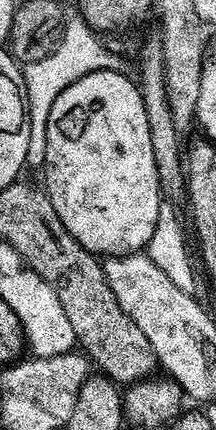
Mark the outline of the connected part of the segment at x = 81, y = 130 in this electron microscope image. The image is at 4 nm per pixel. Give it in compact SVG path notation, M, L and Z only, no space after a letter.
M108 71L92 73L82 80L75 81L55 102L54 108L51 110L49 125L43 129L43 136L45 136L45 181L43 181L43 187L49 194L51 206L55 206L55 214L59 214L66 230L87 251L101 258L108 257L110 254L125 254L130 250L148 246L152 242L152 235L155 234L156 224L159 222L160 208L163 203L163 189L157 163L155 162L155 146L153 145L151 122L147 114L145 98L140 87L134 81L132 84L129 80L131 79L128 75Z

